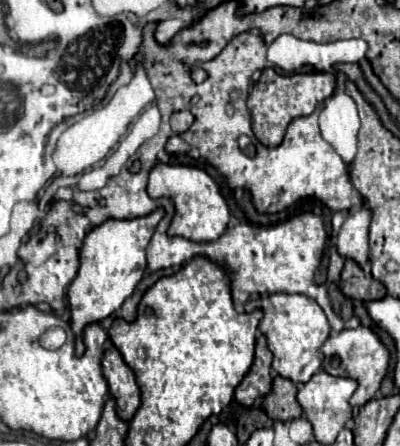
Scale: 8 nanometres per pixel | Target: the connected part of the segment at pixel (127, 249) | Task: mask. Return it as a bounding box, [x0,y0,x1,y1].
[66,207,166,353]

